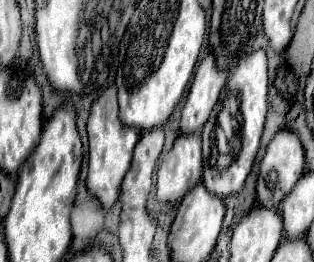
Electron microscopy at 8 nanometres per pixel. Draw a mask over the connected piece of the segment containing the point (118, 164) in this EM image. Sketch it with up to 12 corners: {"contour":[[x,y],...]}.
{"contour":[[116,87],[88,117],[88,191],[110,209],[138,129],[118,119]]}

